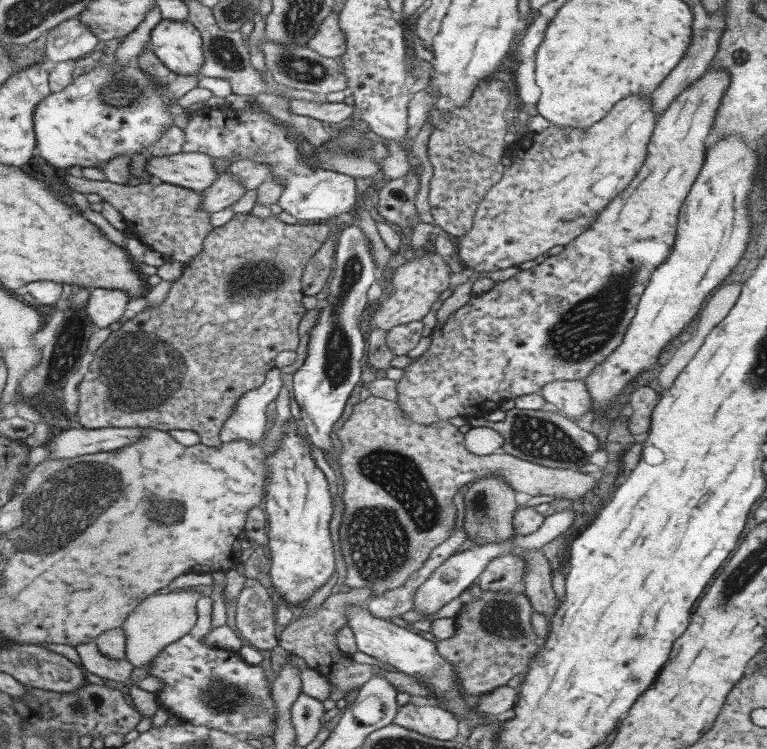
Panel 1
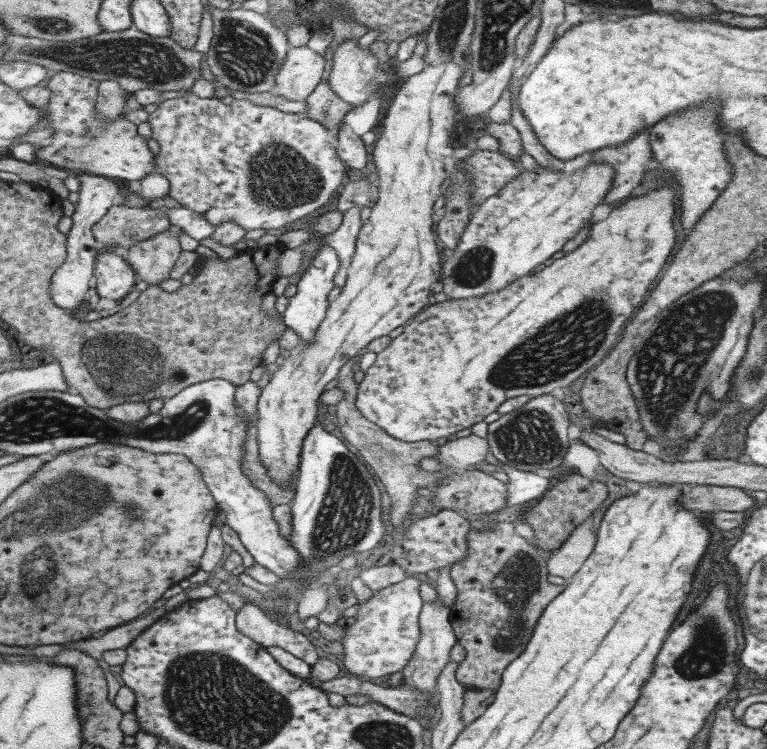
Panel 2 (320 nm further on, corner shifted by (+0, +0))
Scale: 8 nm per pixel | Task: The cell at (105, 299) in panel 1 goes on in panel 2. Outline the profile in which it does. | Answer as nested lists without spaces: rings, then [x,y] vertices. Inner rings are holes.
[[[115,251],[96,253],[92,276],[96,278],[99,297],[118,301],[134,289],[138,280],[133,269]]]

